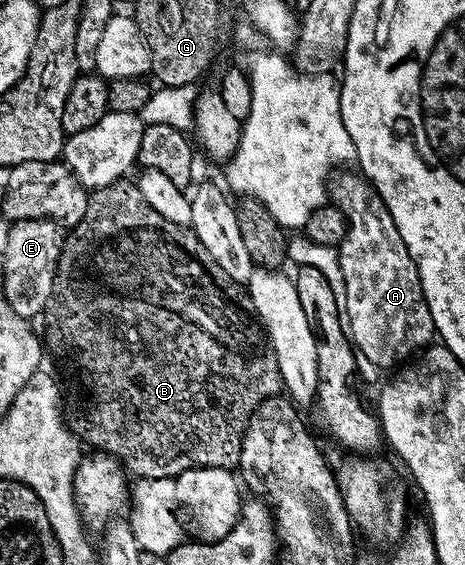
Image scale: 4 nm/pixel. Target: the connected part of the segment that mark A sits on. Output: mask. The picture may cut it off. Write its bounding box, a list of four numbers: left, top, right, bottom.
[328,170,435,369]

